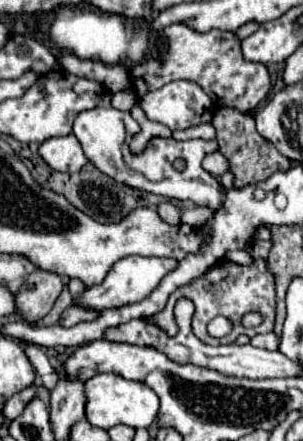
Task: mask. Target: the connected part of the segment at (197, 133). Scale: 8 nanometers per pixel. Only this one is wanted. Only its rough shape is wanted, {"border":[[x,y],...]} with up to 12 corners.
{"border":[[196,125],[192,129],[174,131],[176,141],[216,137],[212,125]]}

